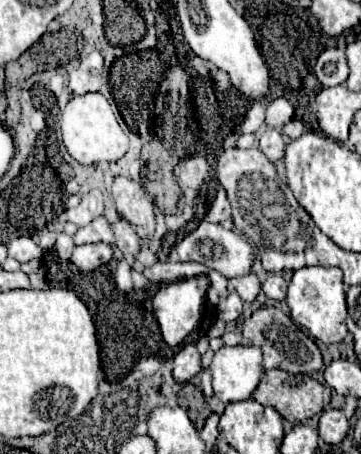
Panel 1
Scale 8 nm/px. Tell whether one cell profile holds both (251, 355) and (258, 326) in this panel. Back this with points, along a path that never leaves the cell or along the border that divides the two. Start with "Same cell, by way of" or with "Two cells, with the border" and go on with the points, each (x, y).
Two cells, with the border (242, 343), (244, 345), (253, 345), (261, 347), (263, 353), (262, 365), (264, 371)

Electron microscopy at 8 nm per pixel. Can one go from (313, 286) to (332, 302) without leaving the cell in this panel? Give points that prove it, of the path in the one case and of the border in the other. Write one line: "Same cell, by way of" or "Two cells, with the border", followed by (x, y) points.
Same cell, by way of (326, 295)

